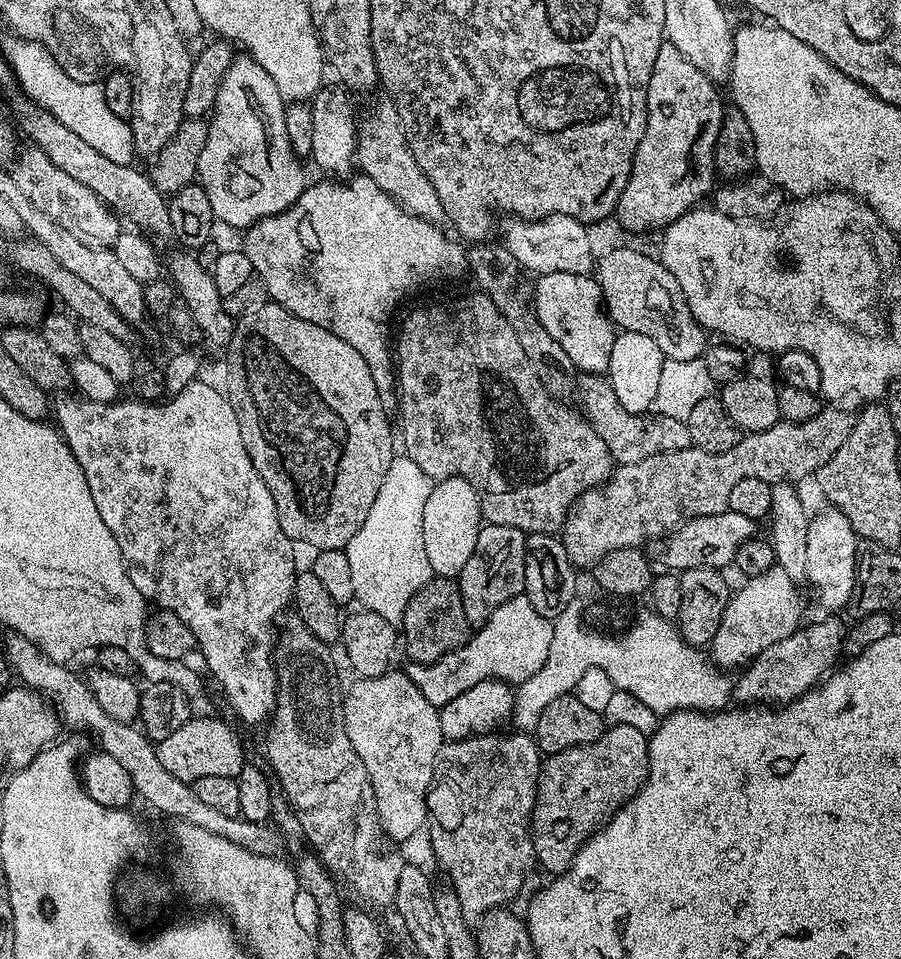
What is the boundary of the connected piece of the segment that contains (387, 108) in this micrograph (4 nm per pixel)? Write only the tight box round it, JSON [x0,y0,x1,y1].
[356,99,445,223]

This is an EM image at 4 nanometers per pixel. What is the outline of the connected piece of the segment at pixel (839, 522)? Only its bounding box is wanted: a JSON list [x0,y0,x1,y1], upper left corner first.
[807,507,858,614]

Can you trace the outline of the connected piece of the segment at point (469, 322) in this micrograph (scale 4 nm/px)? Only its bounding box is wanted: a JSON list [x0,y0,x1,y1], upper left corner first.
[394,290,614,535]

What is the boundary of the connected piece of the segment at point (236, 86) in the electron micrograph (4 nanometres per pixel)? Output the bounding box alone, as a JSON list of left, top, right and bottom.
[196,54,306,230]

